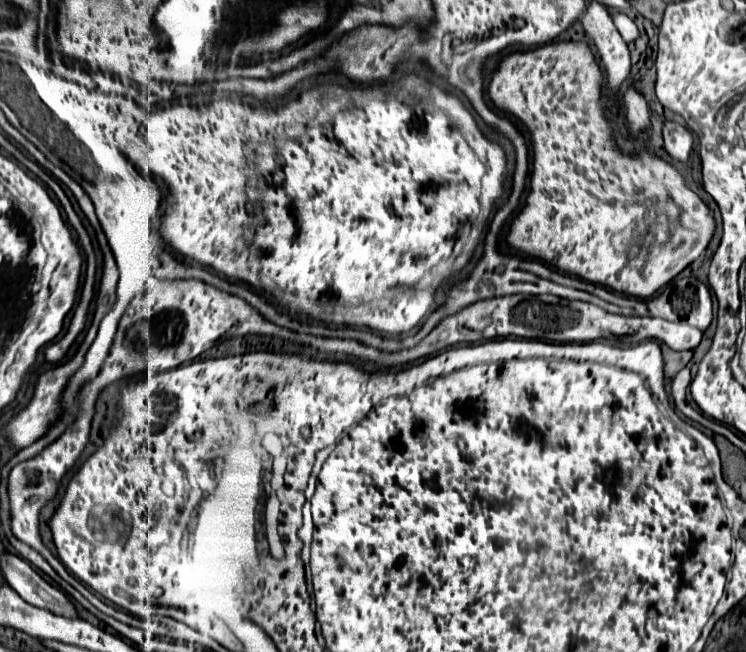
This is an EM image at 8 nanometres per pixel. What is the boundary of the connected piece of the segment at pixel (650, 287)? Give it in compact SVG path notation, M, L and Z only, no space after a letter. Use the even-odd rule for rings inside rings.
M559 42L559 44L547 44L547 46L539 46L527 52L515 52L505 56L499 62L499 68L495 70L491 84L489 84L489 96L495 102L495 106L499 106L501 110L507 110L511 114L515 114L519 120L523 120L523 124L529 128L531 132L531 140L533 140L533 172L531 172L531 192L527 196L527 204L521 210L521 214L511 222L511 230L507 236L507 242L521 250L527 252L543 262L549 262L551 266L557 266L559 270L579 276L587 282L593 284L601 284L607 286L615 292L627 294L627 296L635 296L635 298L649 298L653 296L661 286L665 286L669 280L673 280L685 266L689 266L695 258L701 256L701 252L707 248L713 230L715 230L715 220L711 216L711 210L703 204L703 200L685 186L683 176L679 174L679 170L667 162L663 162L661 158L649 154L649 152L641 152L633 158L623 156L613 140L613 124L603 108L603 94L601 94L601 82L603 82L603 74L599 70L599 64L595 62L591 50L587 44L581 42Z

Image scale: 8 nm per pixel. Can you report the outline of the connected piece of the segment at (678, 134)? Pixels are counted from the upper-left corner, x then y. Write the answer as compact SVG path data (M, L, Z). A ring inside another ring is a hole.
M665 122L663 138L665 138L665 150L675 162L687 162L689 160L693 138L691 138L687 128L683 128L677 122Z

